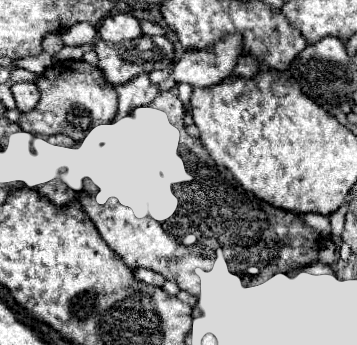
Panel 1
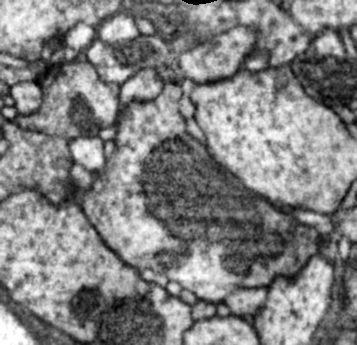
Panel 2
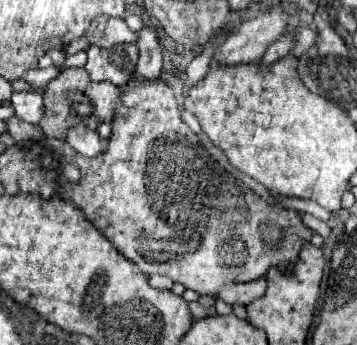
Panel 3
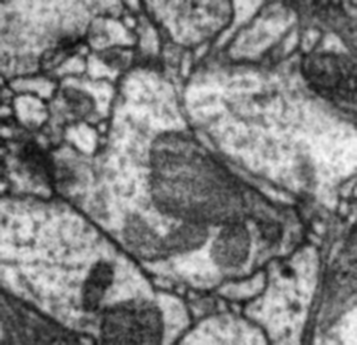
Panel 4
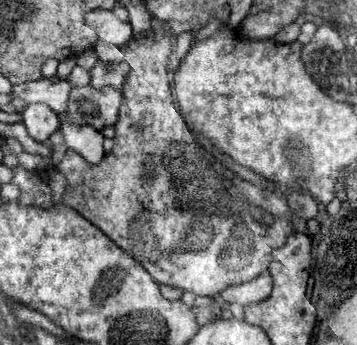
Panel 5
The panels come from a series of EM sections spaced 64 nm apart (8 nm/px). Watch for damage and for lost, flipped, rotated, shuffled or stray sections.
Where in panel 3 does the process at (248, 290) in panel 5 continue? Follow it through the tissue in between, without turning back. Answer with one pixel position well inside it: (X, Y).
(239, 293)

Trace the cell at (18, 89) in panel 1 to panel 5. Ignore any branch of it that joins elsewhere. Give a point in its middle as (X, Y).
(42, 122)

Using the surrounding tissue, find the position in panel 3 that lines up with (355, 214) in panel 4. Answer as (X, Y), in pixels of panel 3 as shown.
(355, 214)

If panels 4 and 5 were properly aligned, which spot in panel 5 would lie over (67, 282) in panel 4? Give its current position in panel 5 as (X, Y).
(74, 290)

